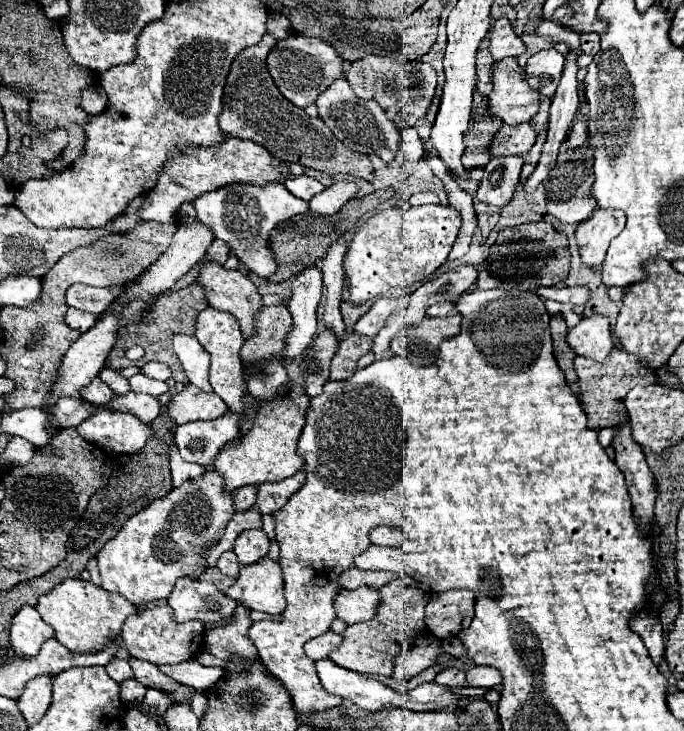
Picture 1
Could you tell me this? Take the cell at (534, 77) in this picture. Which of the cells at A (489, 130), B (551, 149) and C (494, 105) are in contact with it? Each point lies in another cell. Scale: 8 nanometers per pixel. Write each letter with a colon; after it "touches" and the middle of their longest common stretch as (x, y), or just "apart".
A: apart
B: touches (561, 73)
C: touches (529, 85)

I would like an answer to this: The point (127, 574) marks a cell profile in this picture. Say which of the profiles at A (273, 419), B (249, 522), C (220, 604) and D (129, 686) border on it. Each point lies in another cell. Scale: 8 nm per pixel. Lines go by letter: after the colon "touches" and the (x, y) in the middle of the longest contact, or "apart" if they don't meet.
A: touches (223, 480)
B: touches (218, 540)
C: touches (180, 578)
D: apart

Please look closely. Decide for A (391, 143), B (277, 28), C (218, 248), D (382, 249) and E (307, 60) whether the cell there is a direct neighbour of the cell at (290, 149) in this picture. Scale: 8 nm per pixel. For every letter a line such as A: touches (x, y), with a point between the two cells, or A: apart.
A: touches (339, 139)
B: touches (273, 34)
C: apart
D: apart
E: touches (275, 83)

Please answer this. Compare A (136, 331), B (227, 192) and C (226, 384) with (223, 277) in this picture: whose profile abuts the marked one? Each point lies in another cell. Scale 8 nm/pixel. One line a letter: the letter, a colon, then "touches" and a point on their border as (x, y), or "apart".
A: touches (203, 292)
B: touches (247, 273)
C: touches (232, 315)

